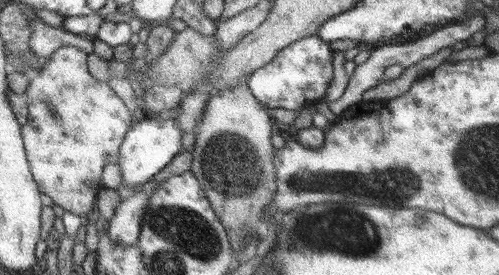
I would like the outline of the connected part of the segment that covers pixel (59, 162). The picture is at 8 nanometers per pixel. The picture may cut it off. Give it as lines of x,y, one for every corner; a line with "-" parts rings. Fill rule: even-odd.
64,46
60,50
56,50
49,58
47,58
47,64
45,69
36,73
30,74
30,84
28,84
28,90
26,90
27,109
28,109
28,123
26,126
22,126
21,135
25,137
25,151
26,156
29,157
30,164
32,165
33,174
37,179
37,182
41,186
41,190
46,192
46,195
53,199
53,203
60,205
62,209
70,213
76,213
86,217
86,213
92,211
94,203
96,203
96,193
98,193
98,183
100,183
100,177
102,177
104,168
109,164
116,164
121,158
120,152
122,143
125,142
124,133
128,133
128,129
132,129
132,113
128,111
129,107
112,88
106,82
101,82
95,79
94,76
89,75
88,70
88,57
89,55
82,51
80,48
74,46

